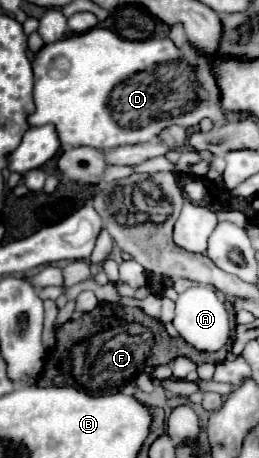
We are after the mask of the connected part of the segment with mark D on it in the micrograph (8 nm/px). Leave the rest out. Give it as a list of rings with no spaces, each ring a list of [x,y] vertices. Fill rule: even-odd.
[[[92,28],[40,48],[32,68],[36,110],[28,114],[28,124],[54,124],[62,148],[84,144],[110,150],[158,138],[156,132],[174,120],[184,128],[196,128],[206,116],[214,124],[224,120],[210,60],[196,54],[190,44],[178,50],[170,38],[130,42],[106,28]],[[152,62],[162,64],[152,66]]]

